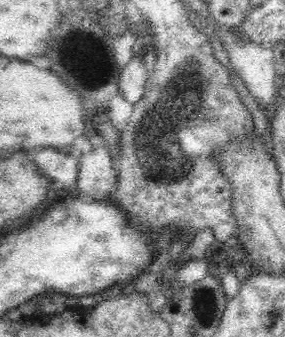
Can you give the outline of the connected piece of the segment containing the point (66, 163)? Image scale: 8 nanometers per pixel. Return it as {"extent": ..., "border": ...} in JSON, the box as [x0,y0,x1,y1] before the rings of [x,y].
{"extent":[33,149,79,189],"border":[[[40,149],[33,156],[33,163],[46,175],[55,187],[60,189],[67,187],[75,188],[78,171],[79,159],[67,154],[65,151],[54,149]]]}

